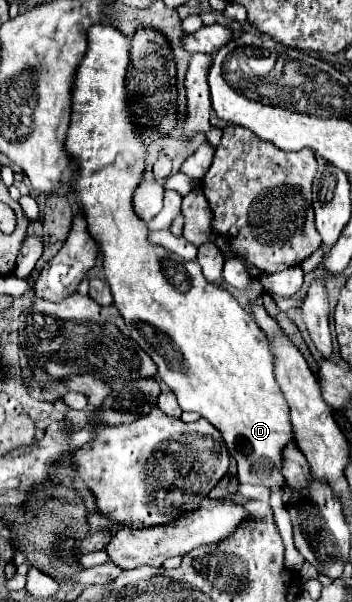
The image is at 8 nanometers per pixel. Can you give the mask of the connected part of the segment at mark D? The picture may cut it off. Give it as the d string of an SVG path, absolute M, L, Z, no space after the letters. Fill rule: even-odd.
M111 23L91 25L85 37L87 51L79 63L81 67L77 67L73 75L71 125L65 135L65 151L77 167L77 175L71 181L73 199L85 215L89 235L99 245L103 273L111 287L115 305L135 343L157 363L157 377L175 393L181 409L201 413L201 417L221 431L229 453L237 461L239 481L269 487L271 499L277 503L281 499L279 485L285 485L285 479L281 479L279 473L281 447L293 441L293 431L287 417L287 403L273 379L273 359L267 347L267 337L225 287L203 277L197 261L175 259L171 251L149 241L147 223L139 219L133 207L133 193L143 179L147 163L147 141L145 135L135 129L135 117L129 111L125 97L131 43L123 31Z

